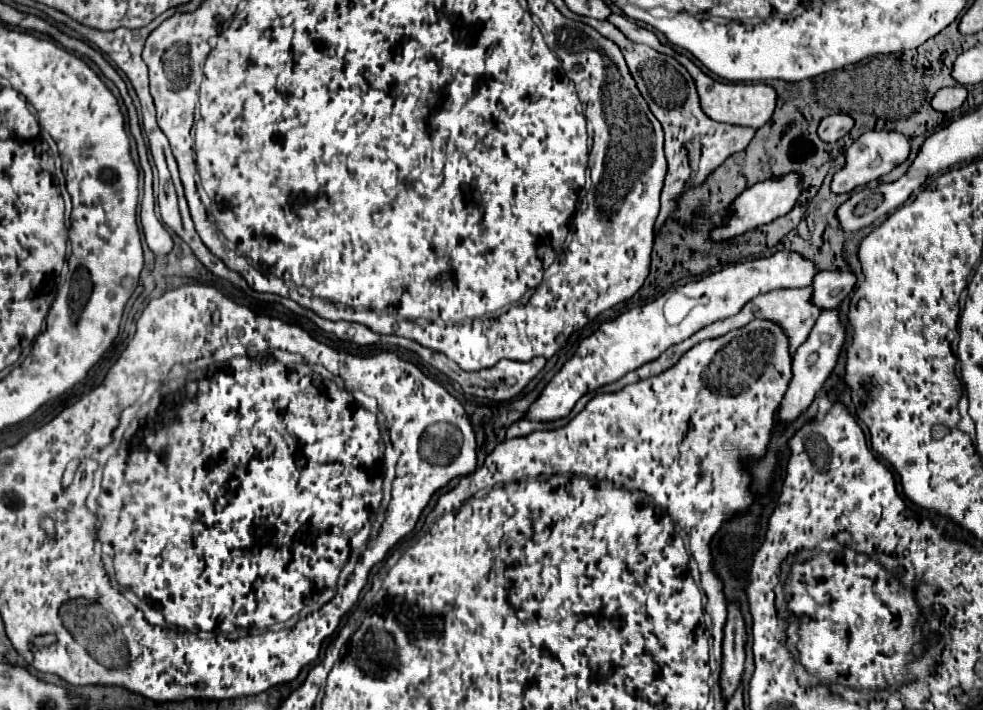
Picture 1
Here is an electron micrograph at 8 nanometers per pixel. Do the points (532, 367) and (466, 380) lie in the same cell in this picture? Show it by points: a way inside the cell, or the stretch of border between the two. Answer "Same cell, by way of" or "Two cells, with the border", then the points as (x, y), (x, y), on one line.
Same cell, by way of (512, 390)

